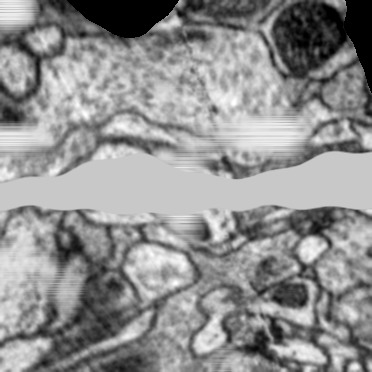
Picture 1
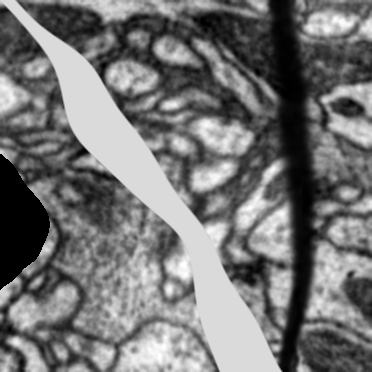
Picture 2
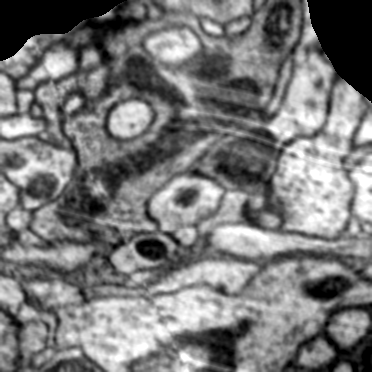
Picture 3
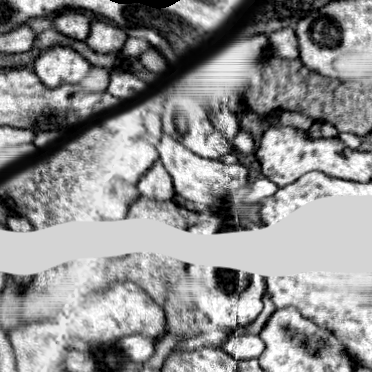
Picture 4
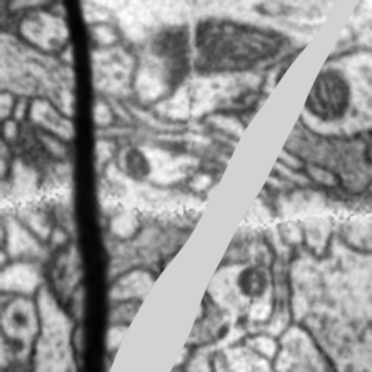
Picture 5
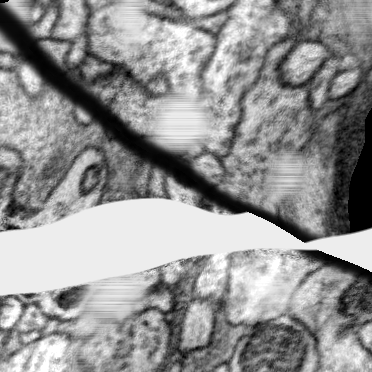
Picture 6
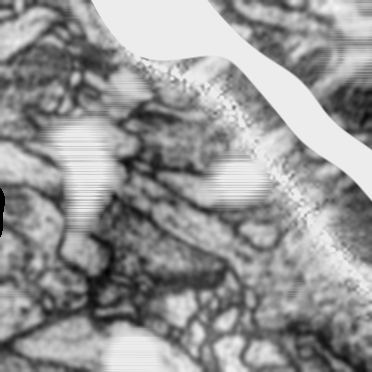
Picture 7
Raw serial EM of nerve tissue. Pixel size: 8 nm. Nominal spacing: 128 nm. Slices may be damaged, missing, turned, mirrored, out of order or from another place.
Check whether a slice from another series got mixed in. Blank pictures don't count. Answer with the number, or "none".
7

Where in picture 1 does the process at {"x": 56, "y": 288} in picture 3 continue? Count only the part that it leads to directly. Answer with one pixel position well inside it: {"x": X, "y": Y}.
{"x": 343, "y": 132}

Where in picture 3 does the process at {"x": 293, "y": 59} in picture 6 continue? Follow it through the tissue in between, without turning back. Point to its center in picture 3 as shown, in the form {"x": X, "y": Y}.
{"x": 346, "y": 327}

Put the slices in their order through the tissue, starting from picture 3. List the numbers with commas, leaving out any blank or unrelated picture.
3, 1, 6, 5, 4, 2

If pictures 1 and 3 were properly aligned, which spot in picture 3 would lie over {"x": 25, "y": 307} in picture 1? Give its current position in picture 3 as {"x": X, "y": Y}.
{"x": 311, "y": 156}

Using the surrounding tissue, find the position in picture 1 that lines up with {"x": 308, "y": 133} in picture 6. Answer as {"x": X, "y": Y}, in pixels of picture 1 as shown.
{"x": 71, "y": 40}

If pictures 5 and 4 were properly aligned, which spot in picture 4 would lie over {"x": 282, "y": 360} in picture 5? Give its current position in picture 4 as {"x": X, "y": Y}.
{"x": 273, "y": 354}

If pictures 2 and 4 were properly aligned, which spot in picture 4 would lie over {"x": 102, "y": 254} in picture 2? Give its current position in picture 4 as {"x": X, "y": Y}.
{"x": 42, "y": 195}

